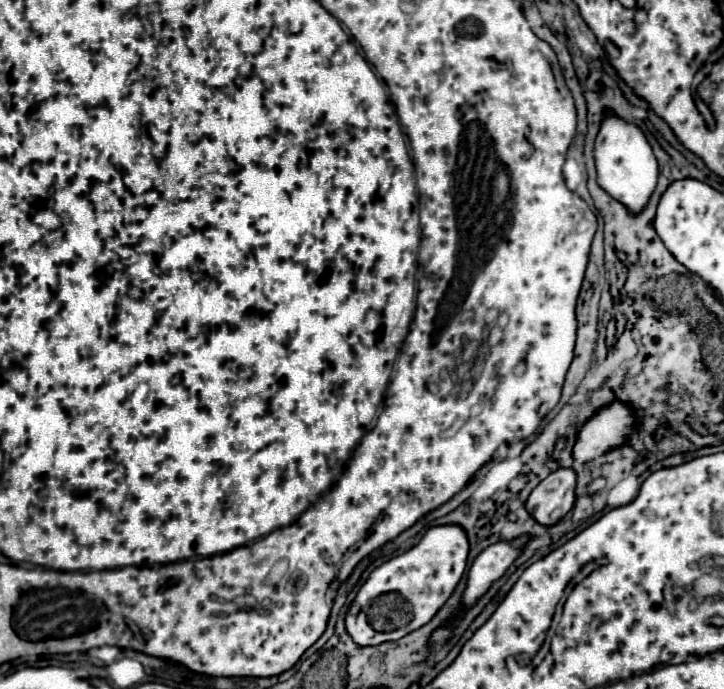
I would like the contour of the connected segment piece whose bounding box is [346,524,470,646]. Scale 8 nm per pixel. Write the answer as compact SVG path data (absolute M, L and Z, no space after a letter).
M432 526L408 552L374 568L346 614L346 630L358 646L376 646L428 624L458 586L468 562L468 536L462 526Z

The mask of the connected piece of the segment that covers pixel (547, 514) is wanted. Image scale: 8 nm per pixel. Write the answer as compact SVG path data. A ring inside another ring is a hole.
M558 468L544 478L528 496L528 514L544 526L554 526L574 506L576 474L572 468Z

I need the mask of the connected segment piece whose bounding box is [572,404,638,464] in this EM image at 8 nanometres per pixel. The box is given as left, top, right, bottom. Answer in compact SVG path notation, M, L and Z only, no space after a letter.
M610 404L610 408L594 412L594 416L582 424L582 432L578 432L578 440L574 442L574 462L584 464L602 456L602 452L610 452L610 448L618 448L634 428L638 428L638 424L634 424L634 412L630 412L626 404Z

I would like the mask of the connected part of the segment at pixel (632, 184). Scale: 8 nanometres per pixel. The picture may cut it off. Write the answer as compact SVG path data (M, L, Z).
M606 110L594 142L594 160L598 170L598 184L630 212L638 214L648 204L648 198L654 192L658 180L658 162L644 132L636 124L626 122L624 118Z

